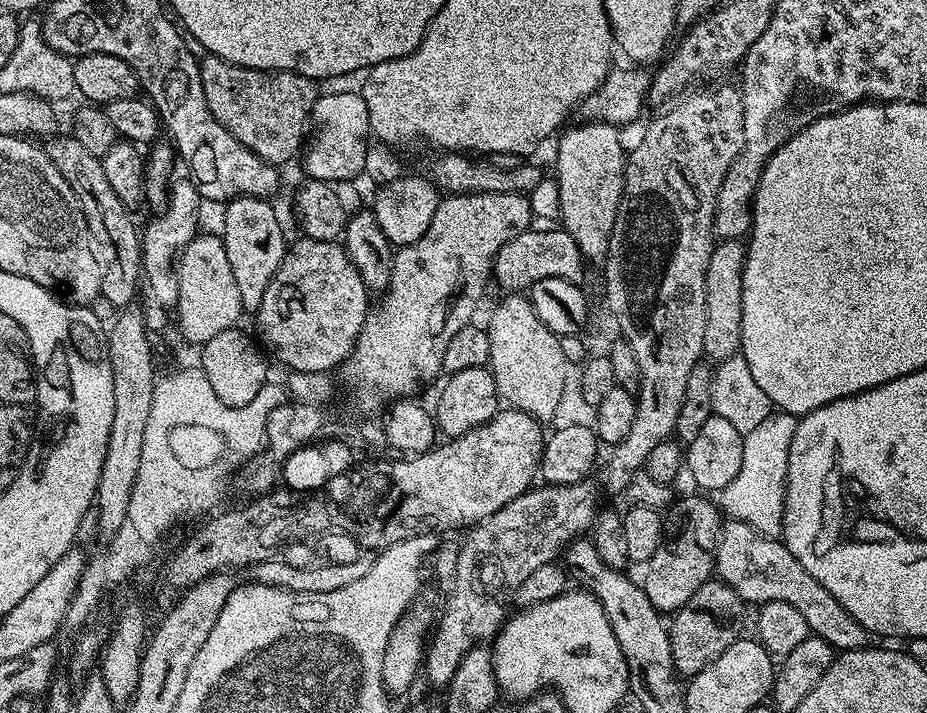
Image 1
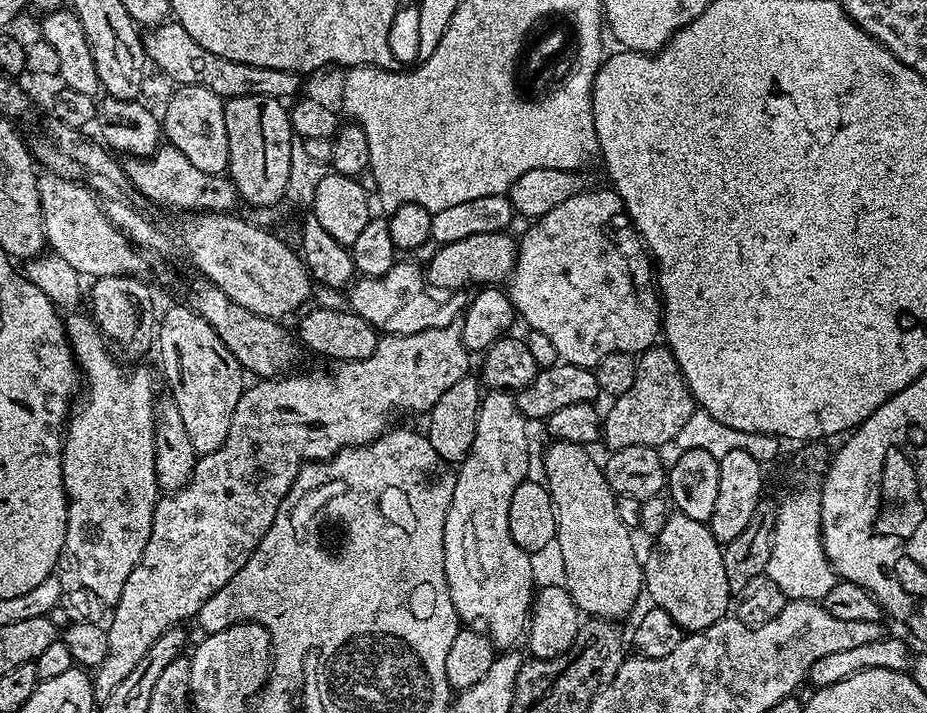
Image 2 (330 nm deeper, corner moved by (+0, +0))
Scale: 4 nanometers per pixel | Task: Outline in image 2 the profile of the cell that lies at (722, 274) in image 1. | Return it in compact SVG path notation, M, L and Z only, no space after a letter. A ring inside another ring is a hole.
M653 346L639 353L634 374L634 386L626 390L626 394L615 397L612 404L602 416L602 444L608 450L617 452L626 446L650 446L657 450L663 449L663 444L671 445L682 426L689 421L690 416L696 412L698 405L692 397L692 391L684 380L682 370L674 358L674 354L666 346Z

